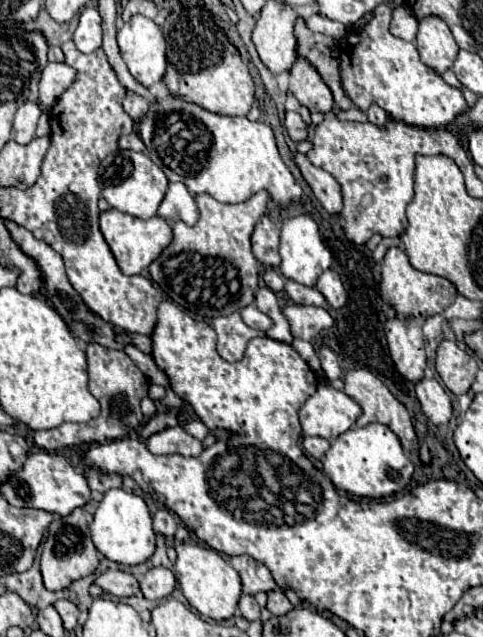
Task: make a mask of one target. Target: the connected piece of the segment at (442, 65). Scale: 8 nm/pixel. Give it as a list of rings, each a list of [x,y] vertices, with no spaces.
[[[427,16],[419,20],[415,46],[419,50],[421,62],[439,74],[453,66],[459,52],[459,46],[447,22],[443,22],[443,18],[439,16]]]

